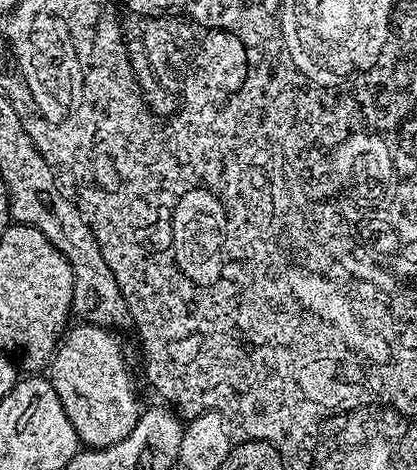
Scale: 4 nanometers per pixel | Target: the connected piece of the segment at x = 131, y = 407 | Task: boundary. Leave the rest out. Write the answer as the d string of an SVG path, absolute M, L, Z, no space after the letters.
M75 323L68 328L63 334L63 340L55 348L55 356L49 362L49 380L51 386L57 391L57 399L61 399L61 407L65 407L65 415L69 415L69 423L73 423L73 431L79 436L80 442L89 449L104 449L113 443L121 443L121 439L125 439L125 435L129 431L133 431L133 427L139 421L141 412L141 404L135 398L135 381L131 378L131 369L127 366L127 361L123 358L123 345L118 341L116 334L110 329L102 329L99 325L89 325L86 323Z

